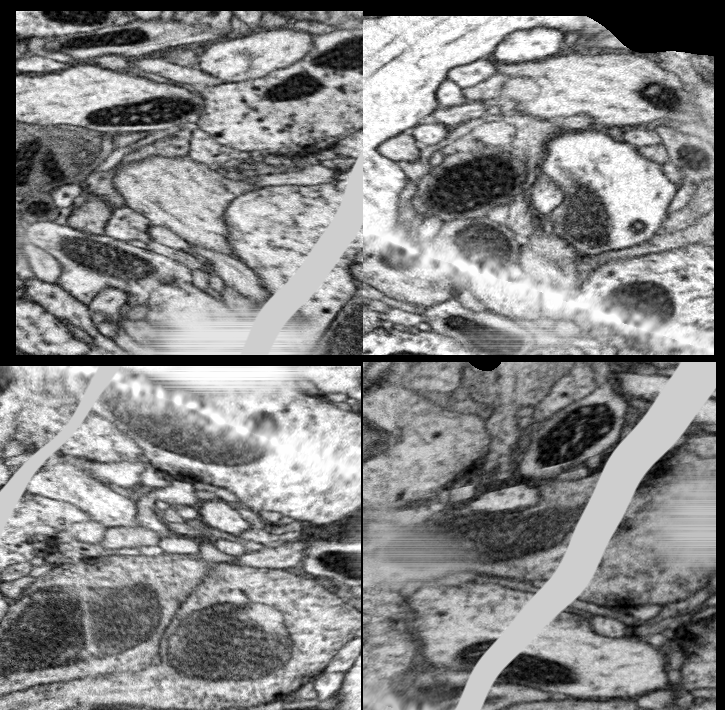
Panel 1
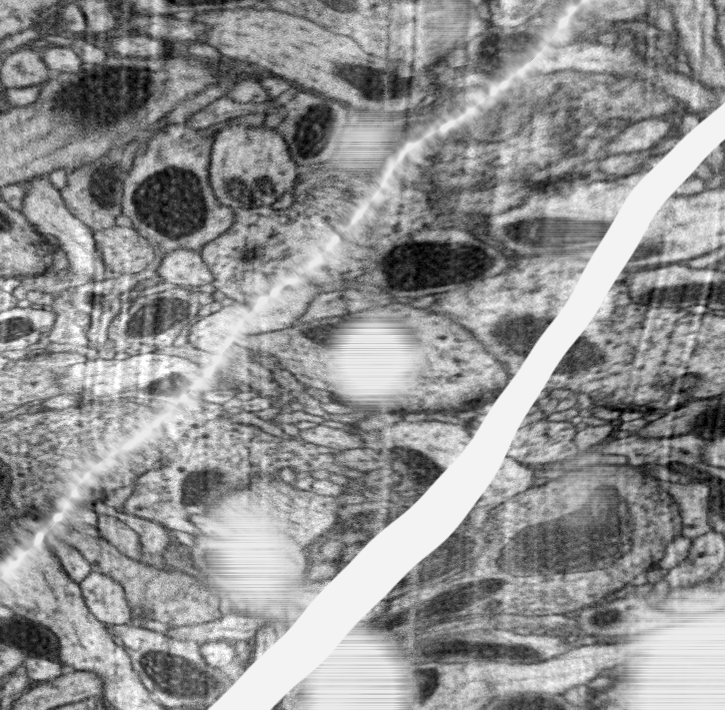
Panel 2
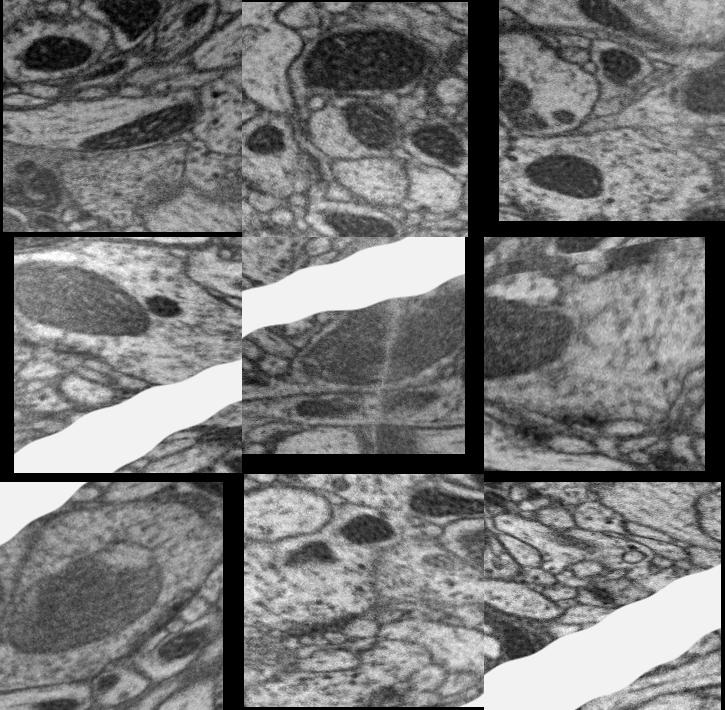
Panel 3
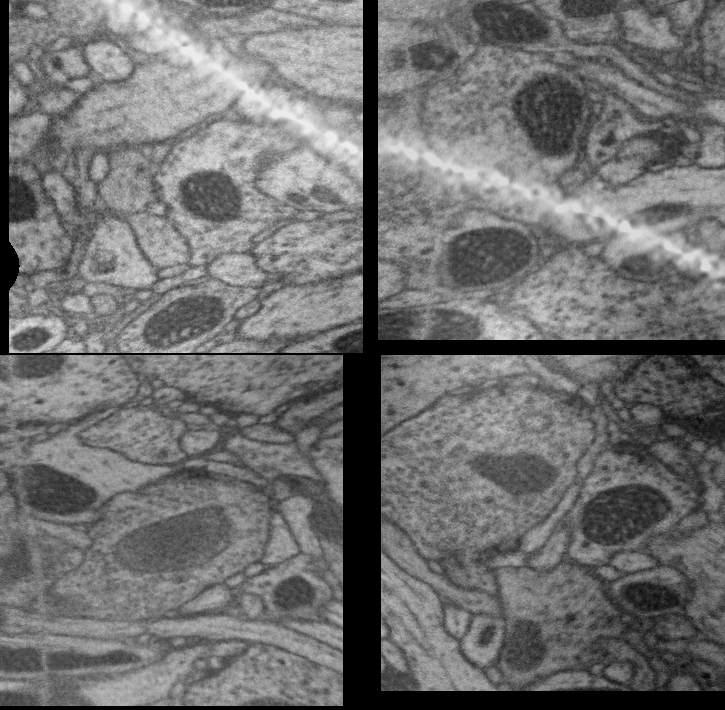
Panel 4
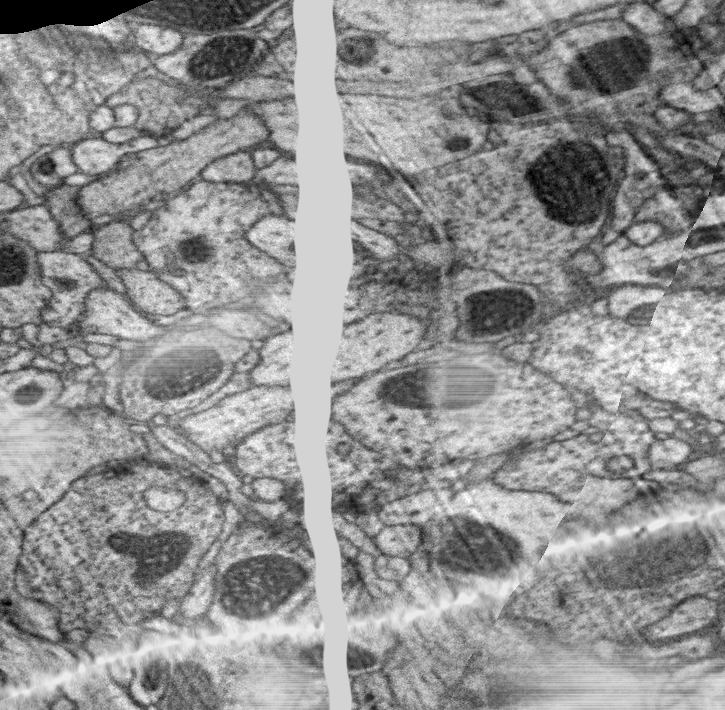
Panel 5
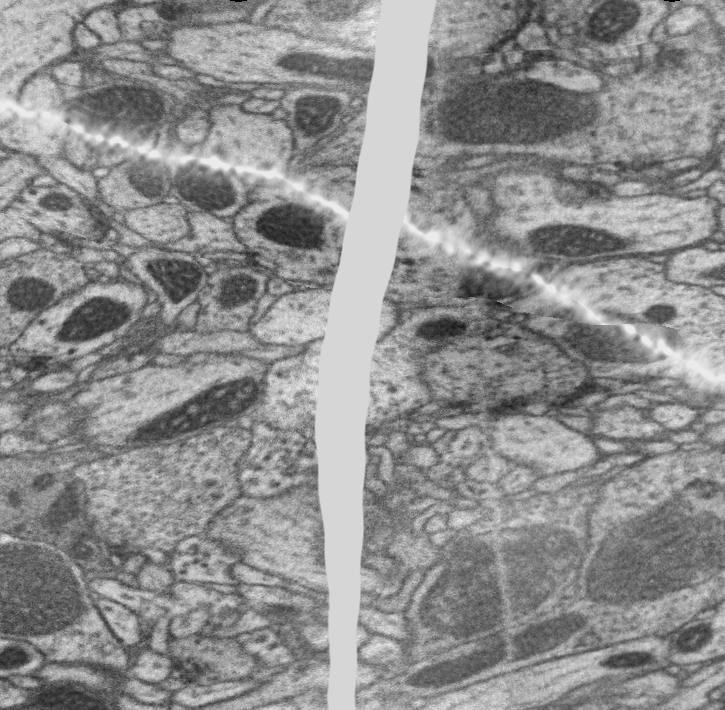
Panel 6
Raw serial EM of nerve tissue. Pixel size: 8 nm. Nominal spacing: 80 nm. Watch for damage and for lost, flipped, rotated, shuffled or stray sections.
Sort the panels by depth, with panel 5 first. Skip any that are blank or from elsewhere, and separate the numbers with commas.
5, 4, 2, 6, 3, 1

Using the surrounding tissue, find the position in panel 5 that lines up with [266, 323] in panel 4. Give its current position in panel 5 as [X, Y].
[266, 375]

